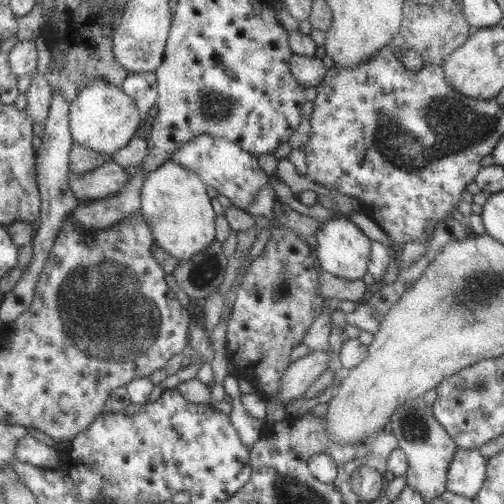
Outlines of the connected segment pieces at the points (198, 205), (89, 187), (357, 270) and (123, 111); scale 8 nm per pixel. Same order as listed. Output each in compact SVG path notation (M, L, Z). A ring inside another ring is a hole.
M167 160L149 172L141 187L140 213L148 223L153 241L169 256L179 260L189 260L207 248L215 239L215 212L205 190L207 185L193 171L187 170Z
M109 160L100 167L83 174L69 172L69 185L79 200L102 199L116 195L129 182L131 175L121 165Z
M342 215L326 219L320 223L320 229L314 237L317 245L313 249L313 257L316 257L323 271L345 280L362 278L369 260L371 240L364 236L350 219Z
M97 78L97 81L78 92L70 108L70 129L77 144L111 157L133 138L141 122L141 114L132 98L119 86L102 78Z

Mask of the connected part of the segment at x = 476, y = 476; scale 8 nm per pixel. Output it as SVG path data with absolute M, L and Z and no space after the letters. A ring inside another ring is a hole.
M456 448L446 473L446 490L472 499L477 495L486 474L486 458L477 449Z

